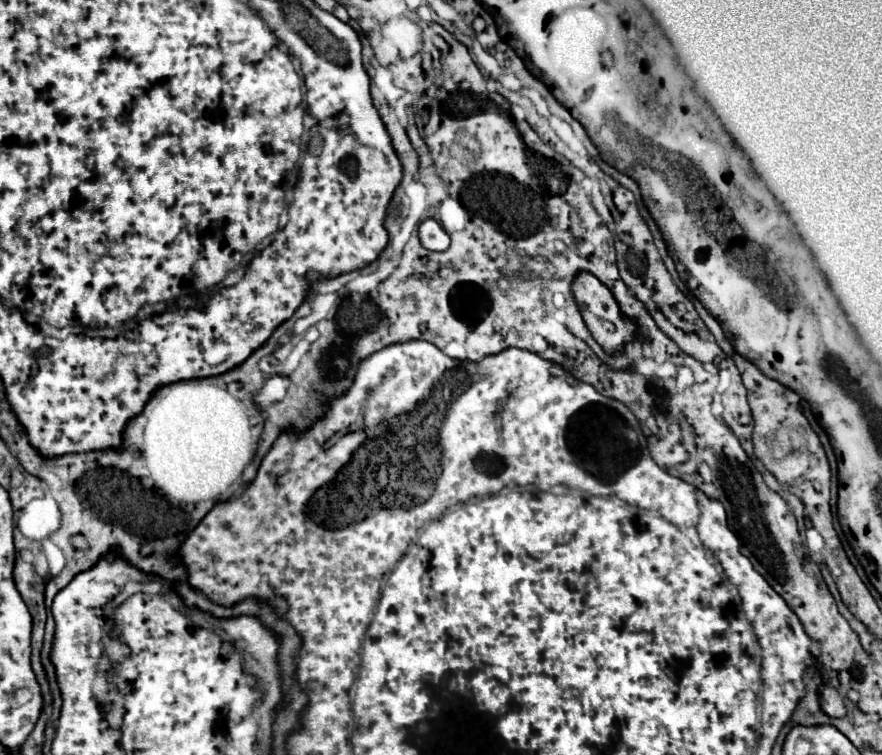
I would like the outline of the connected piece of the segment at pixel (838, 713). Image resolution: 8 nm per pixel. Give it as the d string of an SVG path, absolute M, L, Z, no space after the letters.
M824 687L822 689L822 709L830 715L830 717L842 717L846 711L844 711L844 703L838 695L836 689L832 687Z

